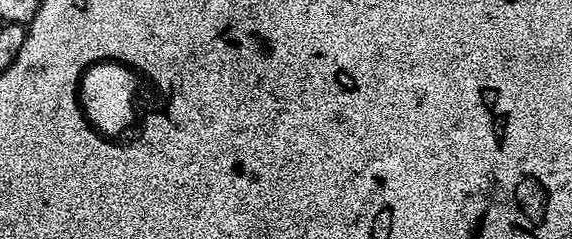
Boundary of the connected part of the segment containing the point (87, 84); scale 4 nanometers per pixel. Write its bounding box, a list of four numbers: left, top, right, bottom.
[74,54,166,146]

